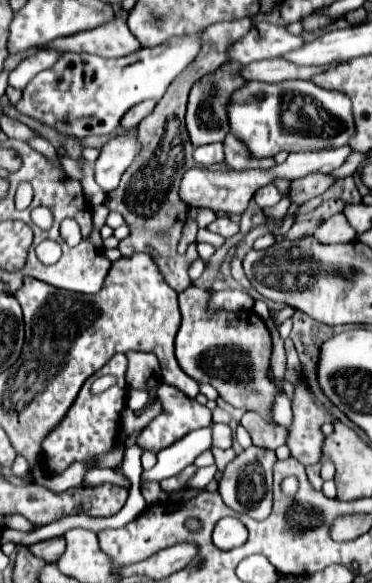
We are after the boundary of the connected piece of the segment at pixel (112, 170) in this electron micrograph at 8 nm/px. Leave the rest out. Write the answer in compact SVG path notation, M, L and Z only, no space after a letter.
M137 130L111 138L101 148L101 156L97 160L97 168L95 168L97 184L105 192L115 190L115 186L119 186L123 172L131 166L131 162L139 154L139 150L141 150L141 142L139 142Z

